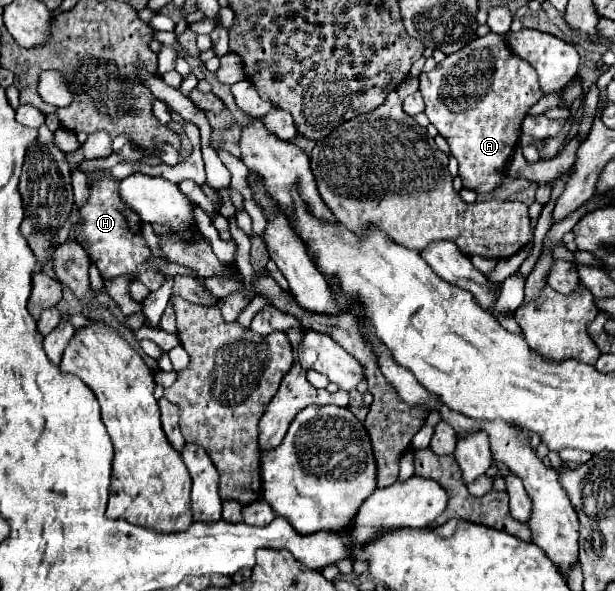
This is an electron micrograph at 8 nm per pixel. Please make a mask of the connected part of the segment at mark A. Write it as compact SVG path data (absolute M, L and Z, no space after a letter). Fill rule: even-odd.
M489 32L483 38L477 38L463 46L459 52L447 56L429 74L421 74L419 80L419 90L425 98L425 114L439 130L439 134L447 140L451 154L457 158L463 188L475 190L477 194L493 192L501 184L509 158L519 142L523 118L527 116L529 108L543 96L543 92L539 90L537 72L533 70L533 66L529 66L529 62L511 54L503 36Z

